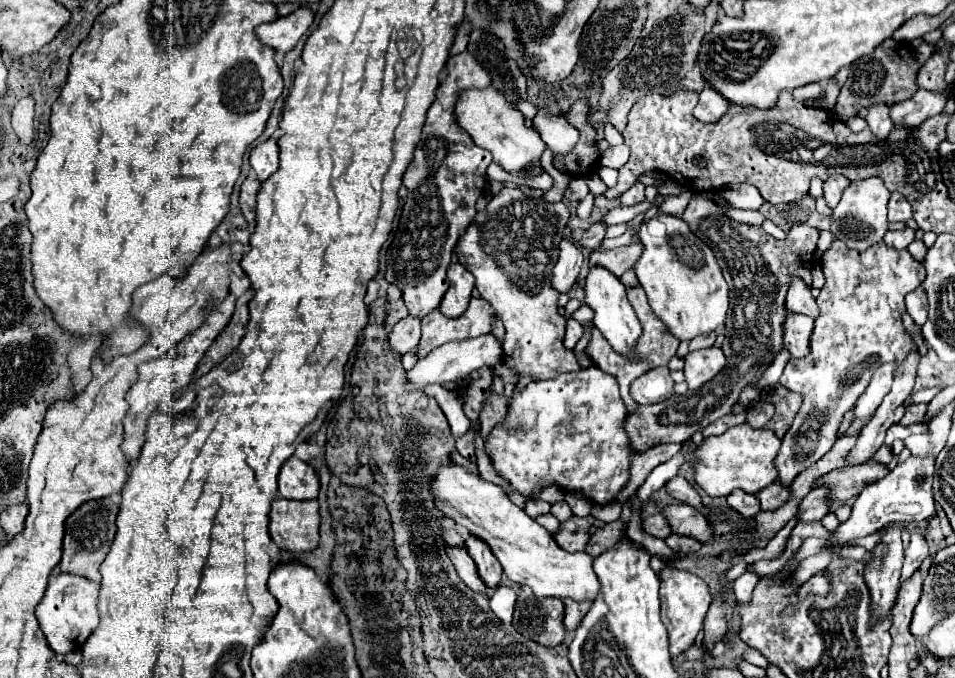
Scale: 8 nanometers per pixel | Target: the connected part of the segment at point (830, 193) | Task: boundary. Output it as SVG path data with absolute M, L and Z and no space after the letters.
M834 175L834 177L828 177L824 181L824 199L828 203L830 209L834 209L842 197L842 191L850 185L850 181L842 175Z

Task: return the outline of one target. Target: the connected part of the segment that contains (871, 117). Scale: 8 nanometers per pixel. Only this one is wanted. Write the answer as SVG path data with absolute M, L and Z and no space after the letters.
M872 105L868 107L868 113L866 113L866 123L870 125L872 133L878 137L878 139L884 139L888 137L890 129L892 129L892 119L890 119L890 109L888 105Z

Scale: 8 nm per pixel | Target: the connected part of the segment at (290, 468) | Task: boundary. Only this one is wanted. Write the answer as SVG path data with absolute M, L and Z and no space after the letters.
M292 455L280 469L278 493L284 499L316 499L320 481L316 471L296 455Z

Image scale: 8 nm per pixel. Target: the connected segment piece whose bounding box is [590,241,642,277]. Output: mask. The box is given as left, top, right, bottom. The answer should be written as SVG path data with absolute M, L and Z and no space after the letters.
M632 243L628 247L620 247L620 249L612 249L612 251L592 251L590 253L590 267L604 267L610 273L614 273L616 277L620 277L624 271L632 269L634 263L638 261L638 257L642 255L642 245Z

